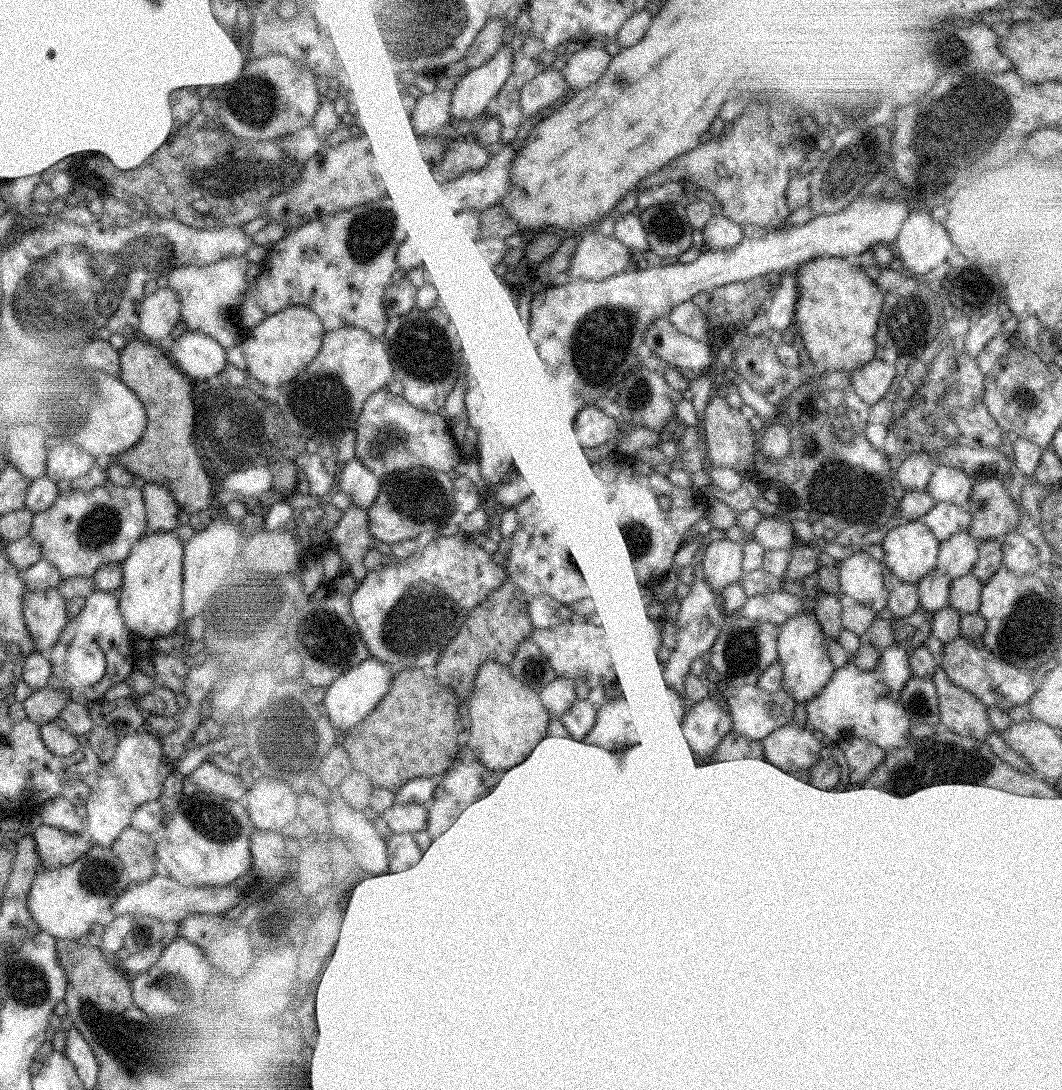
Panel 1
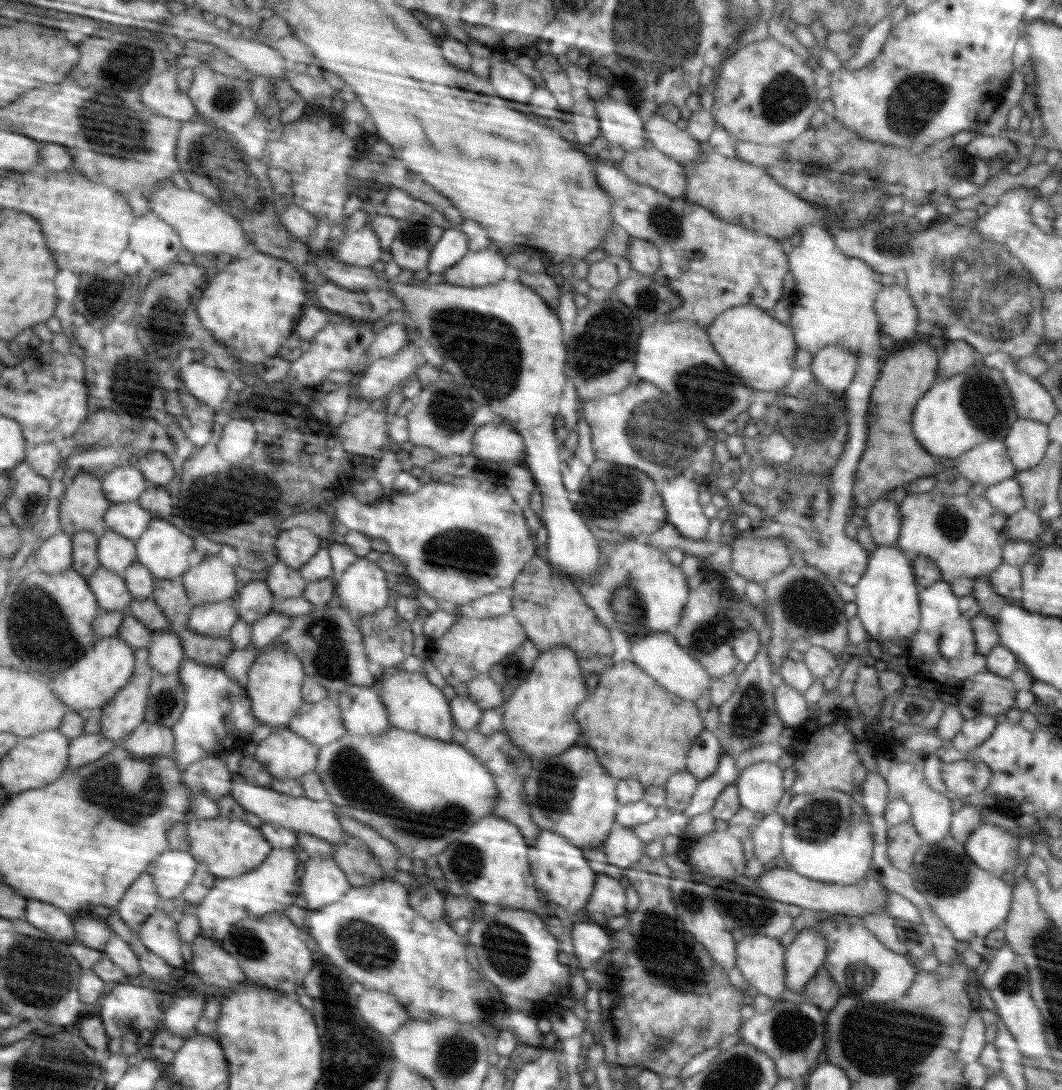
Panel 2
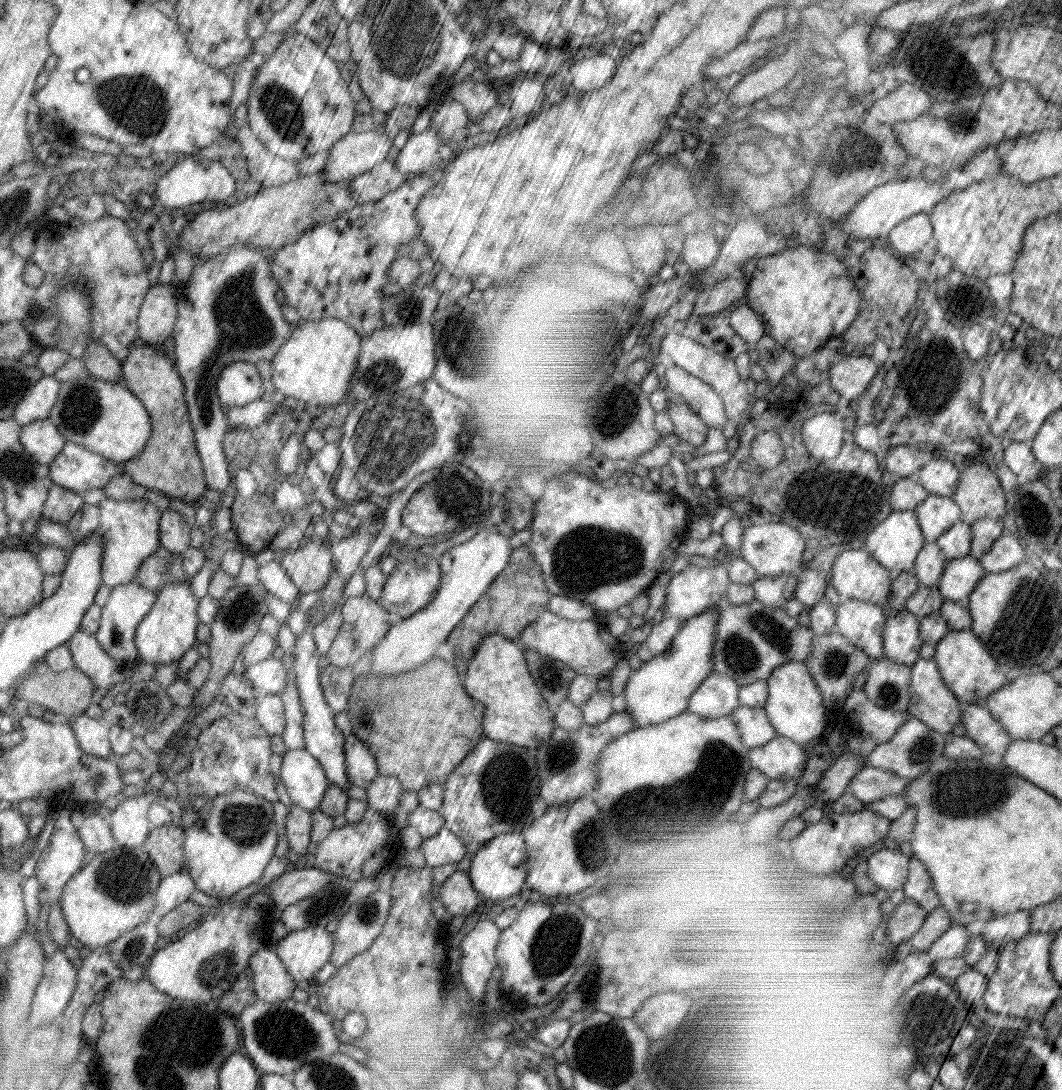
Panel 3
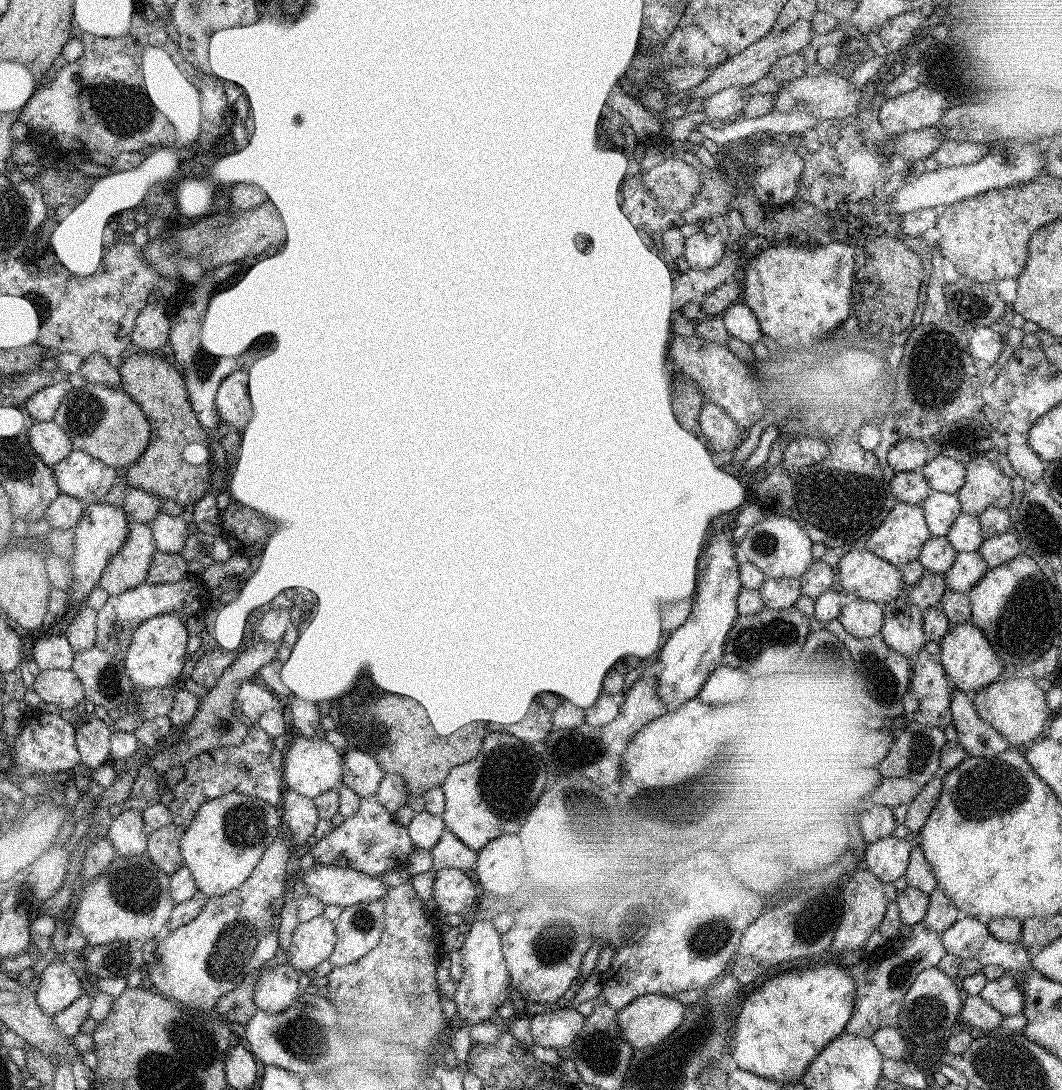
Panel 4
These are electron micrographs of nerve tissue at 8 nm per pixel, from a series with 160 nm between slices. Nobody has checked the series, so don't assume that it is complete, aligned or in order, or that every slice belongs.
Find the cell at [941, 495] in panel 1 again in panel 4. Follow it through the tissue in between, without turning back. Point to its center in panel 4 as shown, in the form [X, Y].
[946, 476]

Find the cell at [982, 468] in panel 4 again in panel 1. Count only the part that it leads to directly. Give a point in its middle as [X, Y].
[995, 513]

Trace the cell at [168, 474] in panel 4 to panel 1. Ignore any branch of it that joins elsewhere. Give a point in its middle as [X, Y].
[167, 454]

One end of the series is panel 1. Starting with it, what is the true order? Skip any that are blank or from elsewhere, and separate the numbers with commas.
1, 2, 3, 4

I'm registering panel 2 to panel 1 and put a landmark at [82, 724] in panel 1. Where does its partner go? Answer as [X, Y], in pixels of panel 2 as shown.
[953, 714]

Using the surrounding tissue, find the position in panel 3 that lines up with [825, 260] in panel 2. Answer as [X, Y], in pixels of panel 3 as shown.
[236, 260]

